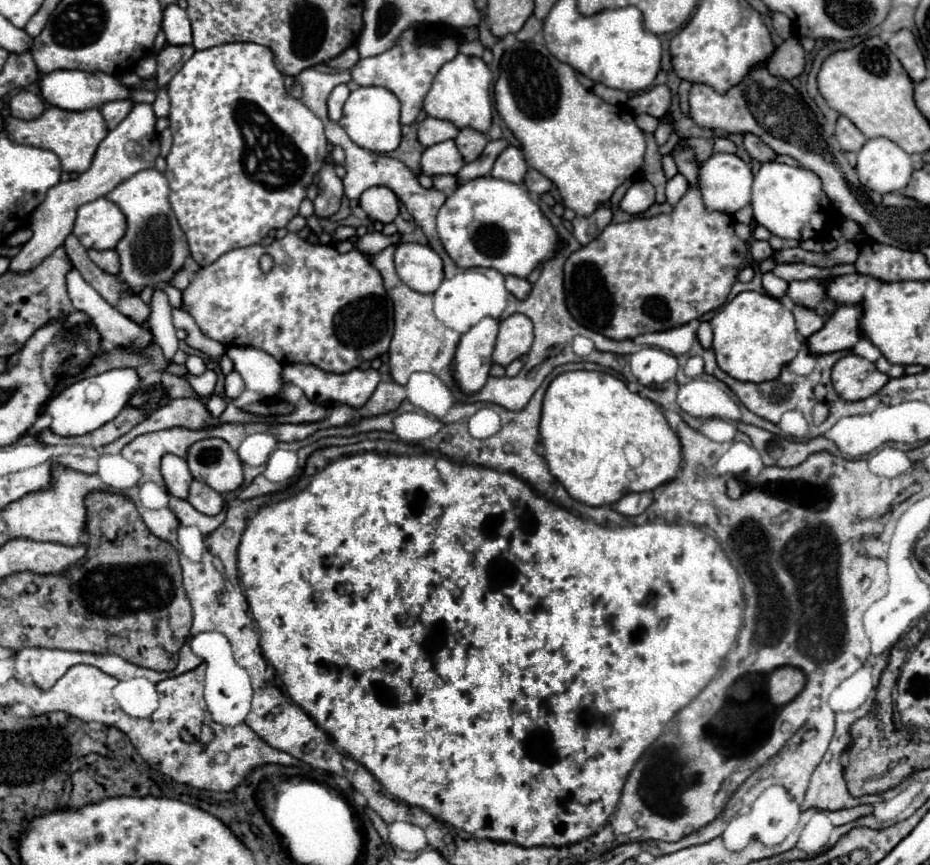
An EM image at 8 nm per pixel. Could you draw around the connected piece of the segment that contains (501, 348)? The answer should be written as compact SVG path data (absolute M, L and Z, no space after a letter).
M511 315L499 321L497 345L491 355L493 363L507 367L511 361L523 357L533 343L533 325L525 315Z

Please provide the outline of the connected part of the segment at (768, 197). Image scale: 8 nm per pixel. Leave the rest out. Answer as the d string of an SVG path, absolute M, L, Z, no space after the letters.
M763 163L753 181L753 217L759 225L771 231L771 235L795 241L807 241L817 237L829 225L829 205L821 179L805 169L783 163Z

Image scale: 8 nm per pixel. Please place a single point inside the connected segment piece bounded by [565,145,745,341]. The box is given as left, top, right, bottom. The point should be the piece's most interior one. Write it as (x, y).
(655, 273)

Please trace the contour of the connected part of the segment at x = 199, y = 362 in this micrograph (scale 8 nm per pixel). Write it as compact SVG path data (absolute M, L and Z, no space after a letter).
M189 355L187 357L187 361L185 361L185 365L187 365L187 369L189 369L189 373L193 373L193 375L201 375L201 373L205 373L205 361L201 359L201 357L197 357L197 355Z

